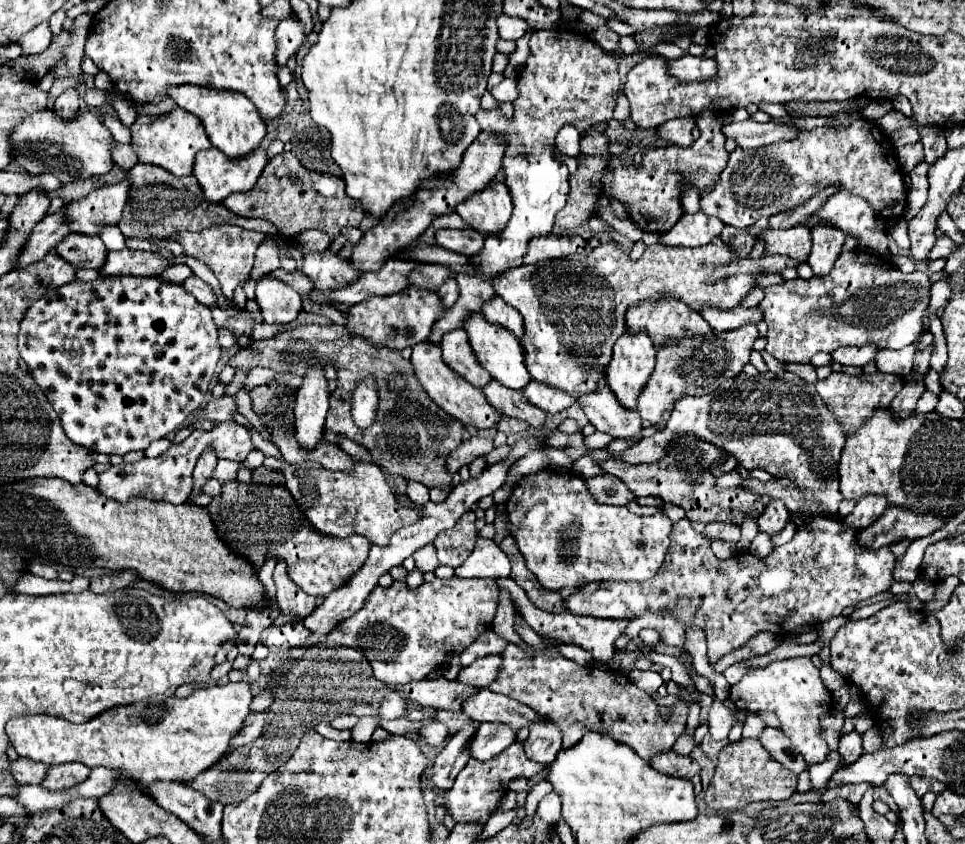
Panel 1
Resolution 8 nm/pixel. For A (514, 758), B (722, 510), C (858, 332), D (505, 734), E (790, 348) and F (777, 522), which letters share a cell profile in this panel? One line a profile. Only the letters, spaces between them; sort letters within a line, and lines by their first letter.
A
B
C E
D
F

